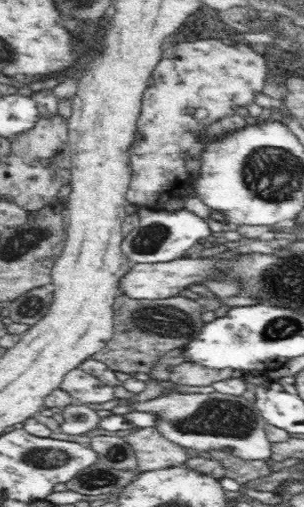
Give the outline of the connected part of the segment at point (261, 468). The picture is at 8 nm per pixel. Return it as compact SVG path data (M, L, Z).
M212 449L205 458L219 459L226 468L226 477L234 479L238 484L247 483L251 479L267 477L273 473L272 467L263 459L245 460L237 457L231 449Z

